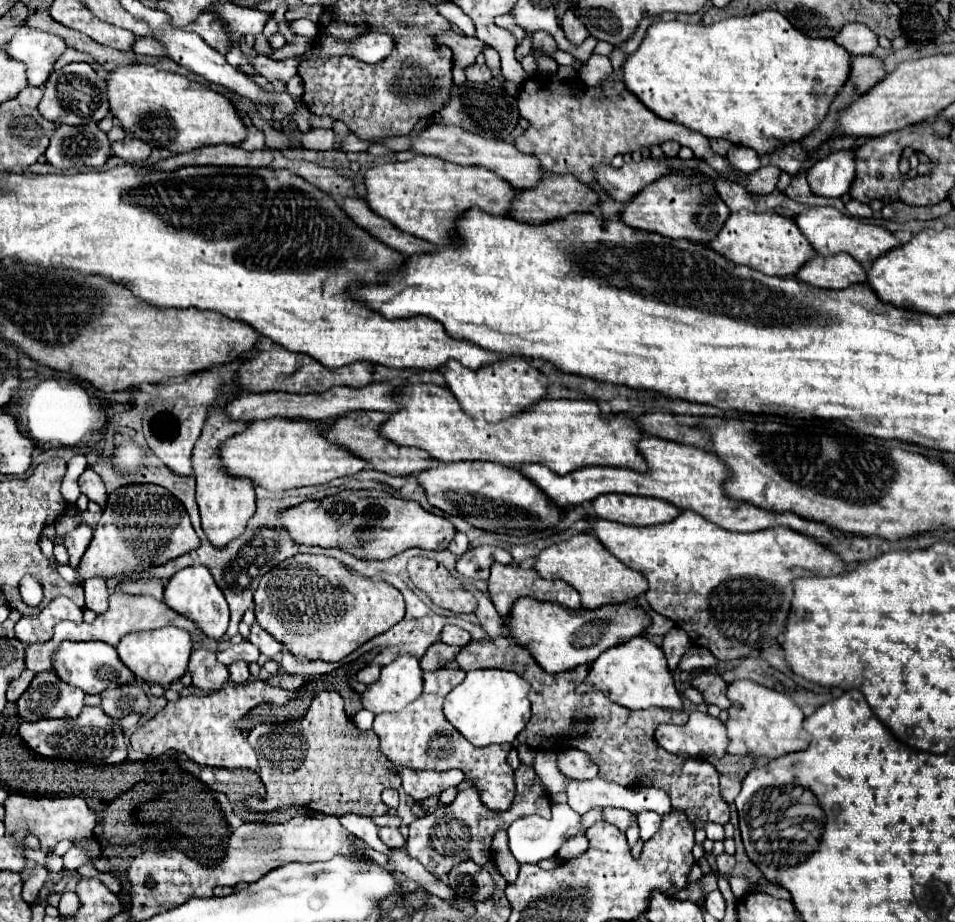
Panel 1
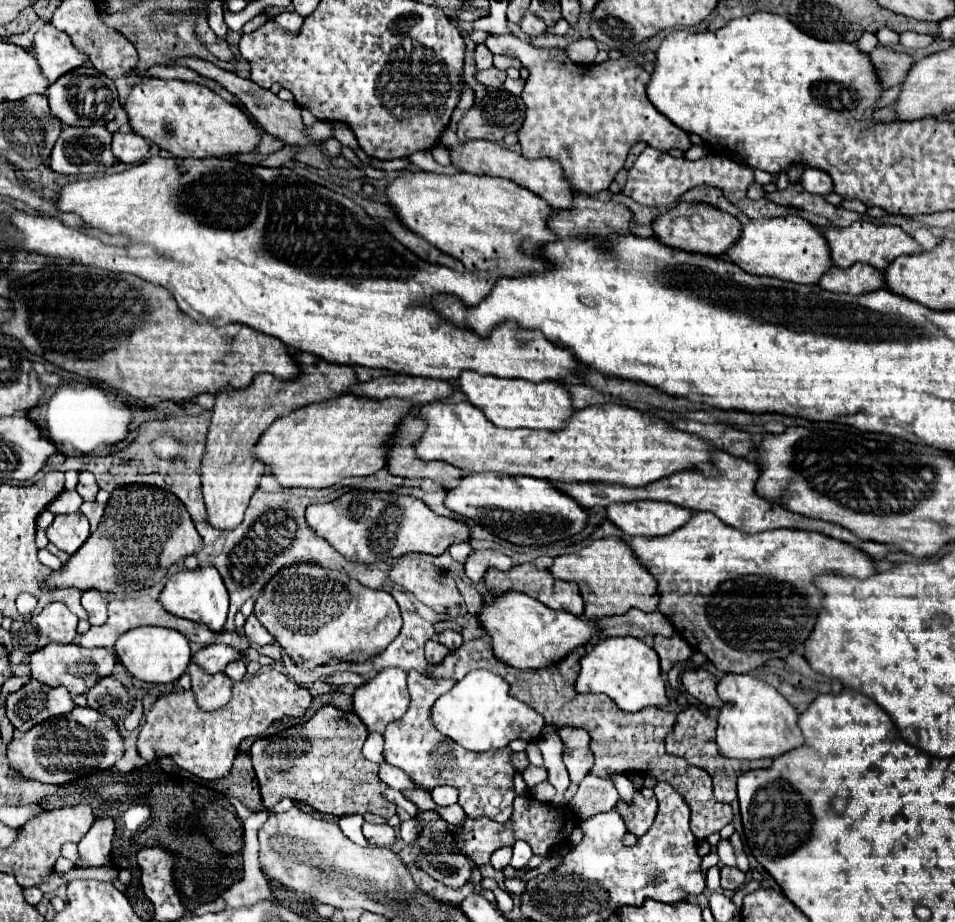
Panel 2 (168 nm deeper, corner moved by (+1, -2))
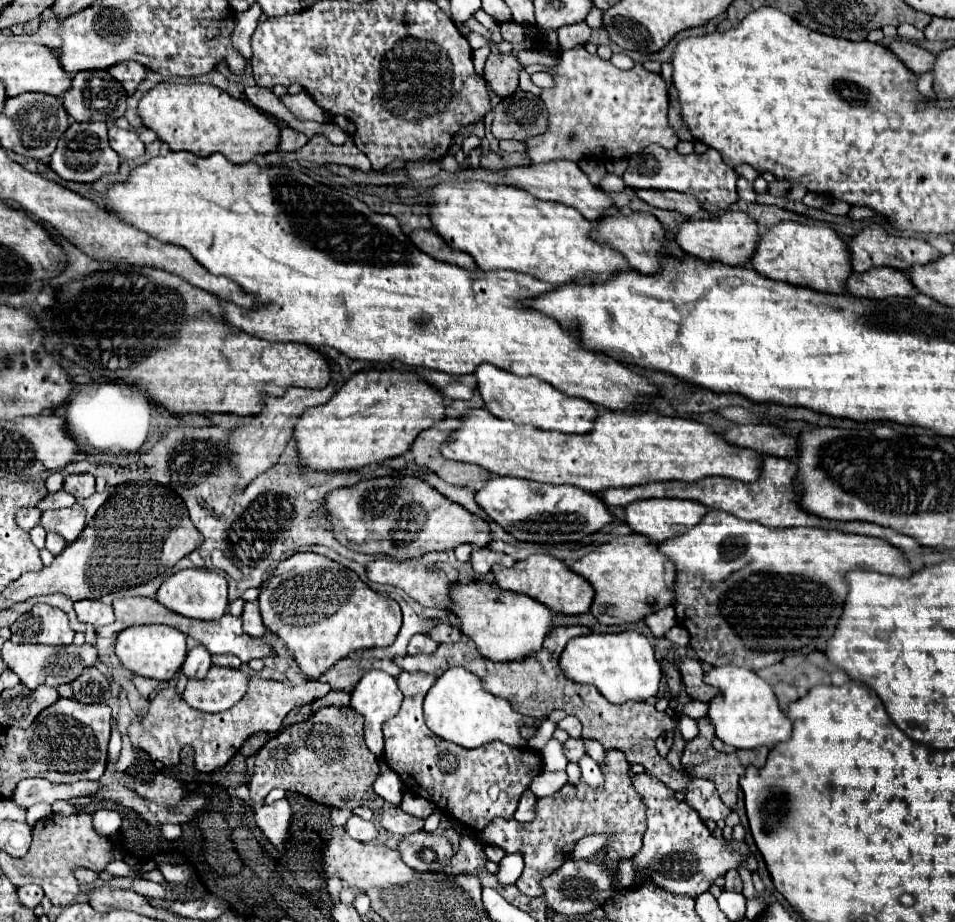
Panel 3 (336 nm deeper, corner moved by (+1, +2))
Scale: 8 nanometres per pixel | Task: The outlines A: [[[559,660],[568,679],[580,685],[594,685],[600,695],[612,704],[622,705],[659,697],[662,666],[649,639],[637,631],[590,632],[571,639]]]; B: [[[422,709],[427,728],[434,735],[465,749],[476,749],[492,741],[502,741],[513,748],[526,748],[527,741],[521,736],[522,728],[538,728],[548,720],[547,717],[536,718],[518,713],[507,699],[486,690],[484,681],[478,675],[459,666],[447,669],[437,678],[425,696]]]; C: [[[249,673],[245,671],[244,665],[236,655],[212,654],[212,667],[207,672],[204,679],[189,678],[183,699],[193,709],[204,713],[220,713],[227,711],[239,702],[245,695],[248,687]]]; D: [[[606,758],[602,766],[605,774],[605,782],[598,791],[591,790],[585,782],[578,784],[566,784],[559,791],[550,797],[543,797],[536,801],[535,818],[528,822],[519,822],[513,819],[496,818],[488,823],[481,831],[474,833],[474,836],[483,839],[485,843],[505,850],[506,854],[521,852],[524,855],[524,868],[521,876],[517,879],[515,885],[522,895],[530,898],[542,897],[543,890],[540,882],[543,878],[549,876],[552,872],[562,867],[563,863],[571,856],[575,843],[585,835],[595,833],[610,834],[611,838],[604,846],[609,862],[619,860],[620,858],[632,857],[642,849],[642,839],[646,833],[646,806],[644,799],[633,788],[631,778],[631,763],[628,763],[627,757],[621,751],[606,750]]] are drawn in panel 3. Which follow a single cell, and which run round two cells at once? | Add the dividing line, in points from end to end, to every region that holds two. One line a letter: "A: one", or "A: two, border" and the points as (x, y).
A: one
B: one
C: two, border (212, 665), (216, 664), (243, 669)
D: one

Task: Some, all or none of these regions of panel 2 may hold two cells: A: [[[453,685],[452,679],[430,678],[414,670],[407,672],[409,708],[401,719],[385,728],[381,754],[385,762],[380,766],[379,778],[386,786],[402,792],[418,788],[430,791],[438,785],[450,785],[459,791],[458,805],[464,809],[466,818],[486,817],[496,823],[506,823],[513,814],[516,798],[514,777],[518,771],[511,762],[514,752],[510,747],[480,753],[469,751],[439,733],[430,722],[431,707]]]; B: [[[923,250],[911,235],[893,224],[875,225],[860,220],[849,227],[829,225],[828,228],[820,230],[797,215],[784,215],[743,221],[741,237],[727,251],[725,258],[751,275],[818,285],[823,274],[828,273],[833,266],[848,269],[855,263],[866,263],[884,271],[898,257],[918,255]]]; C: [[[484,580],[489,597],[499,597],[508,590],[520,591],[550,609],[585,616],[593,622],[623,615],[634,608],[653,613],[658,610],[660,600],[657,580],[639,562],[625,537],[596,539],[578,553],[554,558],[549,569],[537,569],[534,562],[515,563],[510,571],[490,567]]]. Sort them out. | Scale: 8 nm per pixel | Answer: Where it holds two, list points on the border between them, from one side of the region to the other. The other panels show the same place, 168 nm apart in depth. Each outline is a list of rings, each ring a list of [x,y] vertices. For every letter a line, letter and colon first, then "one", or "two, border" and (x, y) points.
A: two, border (385, 762), (403, 771), (418, 787)
B: two, border (822, 230), (829, 247), (830, 259), (834, 265)
C: two, border (547, 570), (556, 578), (573, 581), (578, 586), (583, 602), (584, 615)

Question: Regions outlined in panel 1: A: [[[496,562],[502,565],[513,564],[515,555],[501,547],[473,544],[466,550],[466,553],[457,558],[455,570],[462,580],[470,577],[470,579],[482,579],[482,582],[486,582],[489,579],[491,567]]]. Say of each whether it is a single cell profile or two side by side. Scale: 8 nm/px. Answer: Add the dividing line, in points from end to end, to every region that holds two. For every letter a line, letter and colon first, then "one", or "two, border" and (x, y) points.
A: one

